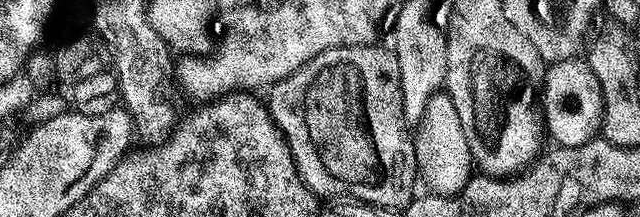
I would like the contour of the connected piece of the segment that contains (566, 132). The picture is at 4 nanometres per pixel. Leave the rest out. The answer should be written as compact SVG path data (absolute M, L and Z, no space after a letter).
M581 57L569 58L563 62L551 62L545 67L540 91L540 114L544 119L544 130L555 138L558 146L579 146L589 142L599 133L602 124L602 93L592 68Z

